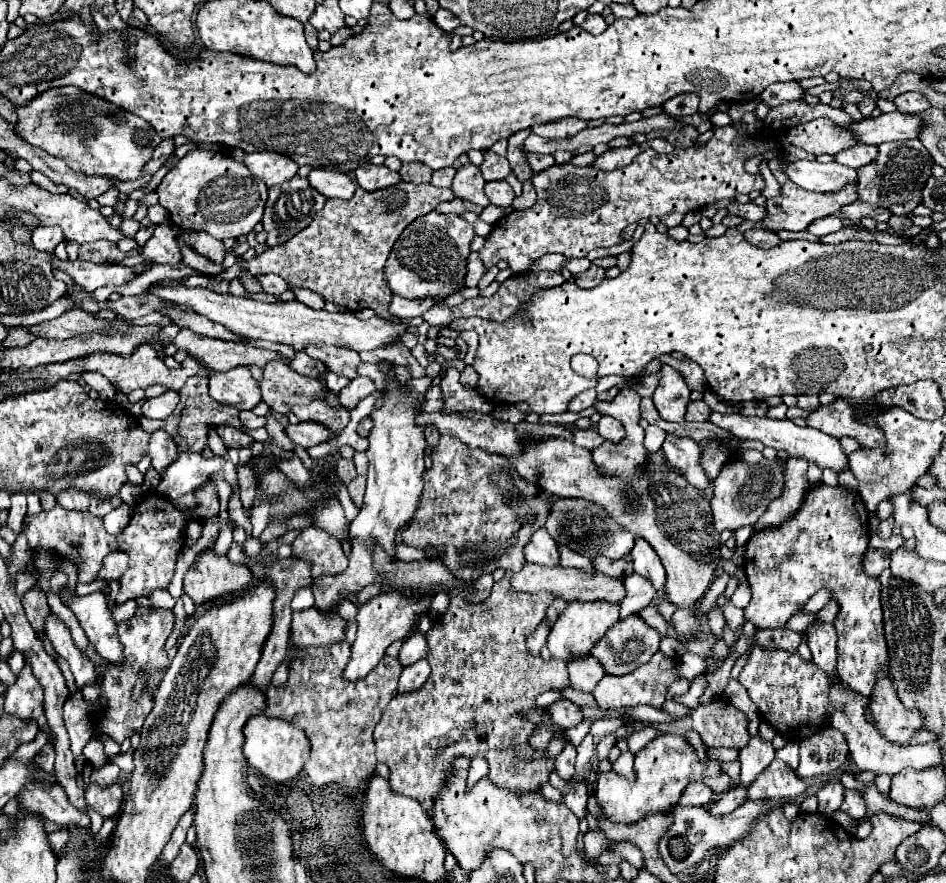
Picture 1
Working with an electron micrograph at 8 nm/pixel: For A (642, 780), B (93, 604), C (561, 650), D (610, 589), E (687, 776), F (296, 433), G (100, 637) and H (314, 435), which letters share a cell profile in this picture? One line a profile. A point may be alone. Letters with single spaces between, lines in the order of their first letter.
A E
B G
C
D
F H

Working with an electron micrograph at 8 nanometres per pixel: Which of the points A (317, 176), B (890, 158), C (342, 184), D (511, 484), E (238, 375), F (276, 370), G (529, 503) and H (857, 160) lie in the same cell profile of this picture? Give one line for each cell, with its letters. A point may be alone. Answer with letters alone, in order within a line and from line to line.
A C
B
D G
E
F
H

